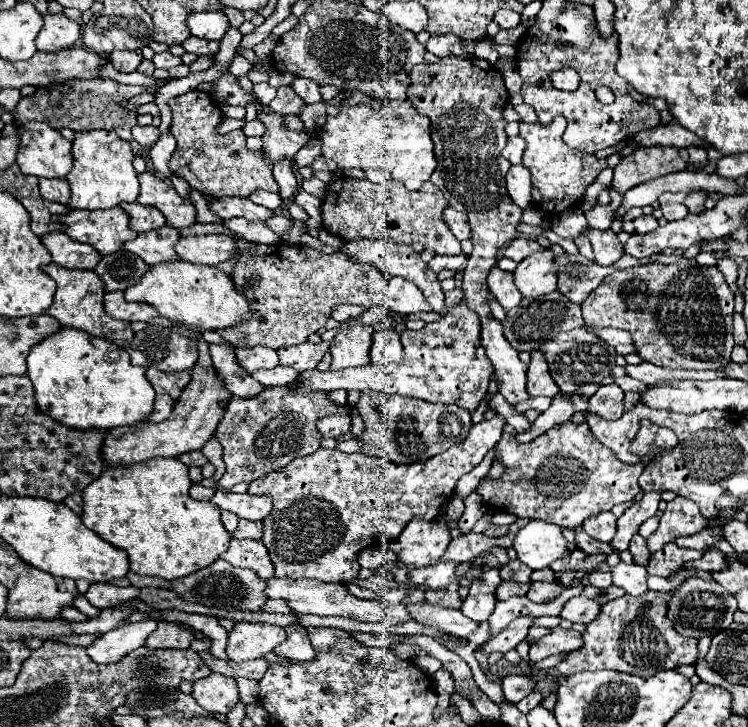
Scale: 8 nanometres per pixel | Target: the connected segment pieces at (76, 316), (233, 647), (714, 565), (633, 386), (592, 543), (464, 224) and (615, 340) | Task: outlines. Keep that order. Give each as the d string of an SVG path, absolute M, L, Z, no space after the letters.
M48 263L44 267L44 273L48 273L56 281L56 285L58 285L58 289L54 293L54 303L52 303L52 307L48 307L46 313L52 315L60 325L82 329L82 331L86 331L90 335L110 339L118 347L126 347L128 343L132 343L134 331L130 329L130 323L128 321L116 321L116 319L106 315L104 305L102 305L102 297L104 297L102 279L94 271L66 269L66 267L60 267L56 263Z
M234 623L228 637L226 653L232 661L258 659L270 653L286 639L286 633L278 625L266 623Z
M706 551L702 559L688 563L684 567L684 571L688 571L688 569L702 569L702 571L708 571L710 573L710 571L720 571L724 567L726 567L724 553L720 553L720 551Z
M614 377L613 380L614 383L620 385L622 391L644 391L644 389L646 389L644 383L640 383L640 381L636 381L636 379L630 379L630 377L620 377L620 379Z
M584 531L576 533L576 547L578 547L580 551L584 551L586 555L598 555L598 553L610 555L610 545L608 545L608 543L600 543L600 541L592 539L590 535L586 535Z
M446 207L446 211L444 211L444 221L448 223L448 227L450 227L452 233L456 235L456 239L460 239L460 241L470 239L468 215L460 215L460 211L456 211L454 207Z
M586 325L588 331L592 331L594 335L598 335L604 343L612 345L616 349L618 355L628 355L628 353L634 353L636 347L628 335L628 331L622 331L622 329L610 329L610 327L604 327L604 329L598 329L598 327L590 327Z

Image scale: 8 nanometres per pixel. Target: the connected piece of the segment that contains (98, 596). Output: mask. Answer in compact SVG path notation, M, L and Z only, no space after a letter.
M92 583L86 593L86 599L98 609L108 609L108 607L116 607L120 603L126 603L138 595L140 595L140 589L136 589L132 585L130 587L116 587L110 583Z

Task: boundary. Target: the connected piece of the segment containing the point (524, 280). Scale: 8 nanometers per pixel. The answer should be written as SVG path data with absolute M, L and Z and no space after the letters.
M550 249L528 255L518 263L514 283L524 297L542 297L556 289L556 267L552 265L556 255Z

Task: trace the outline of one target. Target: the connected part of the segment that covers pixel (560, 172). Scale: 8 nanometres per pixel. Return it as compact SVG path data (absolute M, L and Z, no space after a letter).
M556 117L546 127L540 123L536 125L520 123L520 137L526 141L522 163L532 173L532 201L538 209L546 211L548 215L558 215L570 207L576 207L584 197L586 187L596 181L602 169L608 167L606 159L598 159L596 155L588 155L584 151L576 151L568 147L562 141L564 129L566 129L564 117Z

